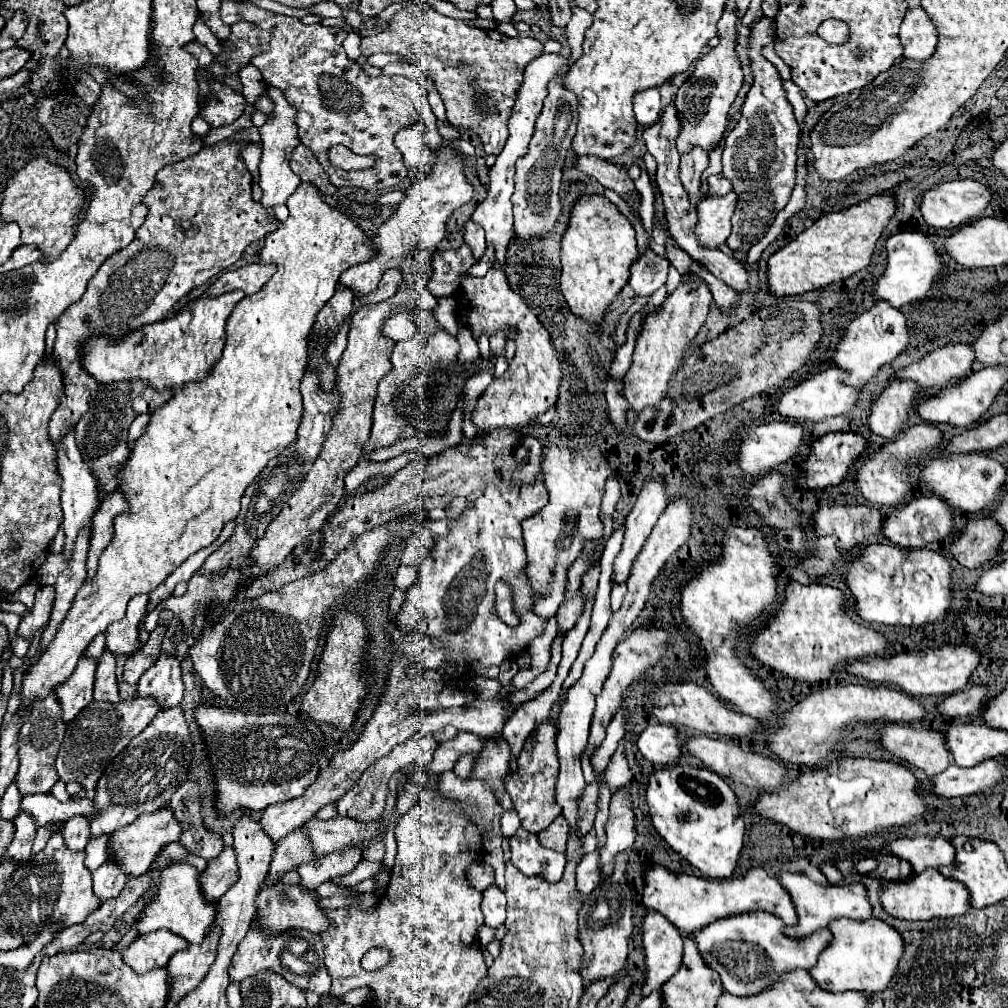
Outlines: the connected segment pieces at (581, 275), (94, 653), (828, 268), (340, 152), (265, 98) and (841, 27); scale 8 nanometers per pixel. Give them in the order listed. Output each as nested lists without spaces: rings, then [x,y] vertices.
[[[599,195],[581,197],[573,207],[569,229],[561,241],[561,293],[571,313],[597,329],[605,319],[609,305],[629,283],[629,269],[637,259],[635,231],[619,209]]]
[[[105,633],[97,635],[97,637],[89,643],[89,649],[87,649],[85,653],[97,659],[97,657],[101,657],[101,655],[103,655],[103,651],[105,651]]]
[[[885,191],[873,195],[857,205],[847,209],[827,213],[817,219],[811,227],[799,233],[791,243],[771,255],[767,275],[769,275],[769,289],[773,295],[797,295],[811,289],[825,287],[835,281],[843,281],[857,271],[869,267],[871,257],[875,253],[877,239],[881,237],[885,225],[895,215],[897,207],[895,191]]]
[[[335,145],[329,149],[329,161],[331,165],[335,165],[337,169],[345,169],[345,171],[351,171],[351,169],[371,169],[377,161],[377,157],[371,157],[371,155],[357,155],[349,149],[345,149],[343,145]]]
[[[263,93],[263,95],[259,95],[257,97],[257,101],[255,101],[255,109],[259,111],[259,113],[263,113],[267,119],[271,119],[273,117],[273,101],[271,101],[271,97],[267,95],[267,93]]]
[[[827,19],[819,25],[819,37],[825,39],[827,43],[833,45],[841,45],[845,41],[849,41],[849,25],[845,21],[839,19]]]

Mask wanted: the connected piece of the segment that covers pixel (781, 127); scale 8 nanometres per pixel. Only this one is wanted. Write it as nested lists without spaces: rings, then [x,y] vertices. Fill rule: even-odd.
[[[761,17],[751,25],[751,35],[747,41],[753,85],[747,91],[745,103],[741,107],[741,117],[733,131],[727,133],[723,145],[723,171],[733,185],[737,195],[737,207],[733,213],[733,231],[727,237],[731,249],[749,251],[757,243],[777,213],[787,205],[797,177],[797,149],[799,145],[799,125],[793,115],[793,105],[787,101],[783,79],[779,77],[775,65],[763,57],[763,47],[775,41],[775,21]]]

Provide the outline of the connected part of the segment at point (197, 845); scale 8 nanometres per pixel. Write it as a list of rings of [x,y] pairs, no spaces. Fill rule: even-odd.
[[[197,779],[185,781],[171,797],[169,807],[177,813],[183,835],[179,839],[191,853],[213,859],[223,849],[223,839],[219,833],[209,831],[201,819],[201,787]]]

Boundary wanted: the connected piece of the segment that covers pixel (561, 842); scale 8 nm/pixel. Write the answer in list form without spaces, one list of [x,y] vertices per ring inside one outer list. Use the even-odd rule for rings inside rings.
[[[559,815],[547,829],[543,829],[543,831],[539,833],[539,843],[541,843],[543,847],[547,847],[547,849],[553,849],[553,851],[563,853],[563,851],[565,851],[567,837],[569,837],[569,827],[565,825],[563,815]]]

